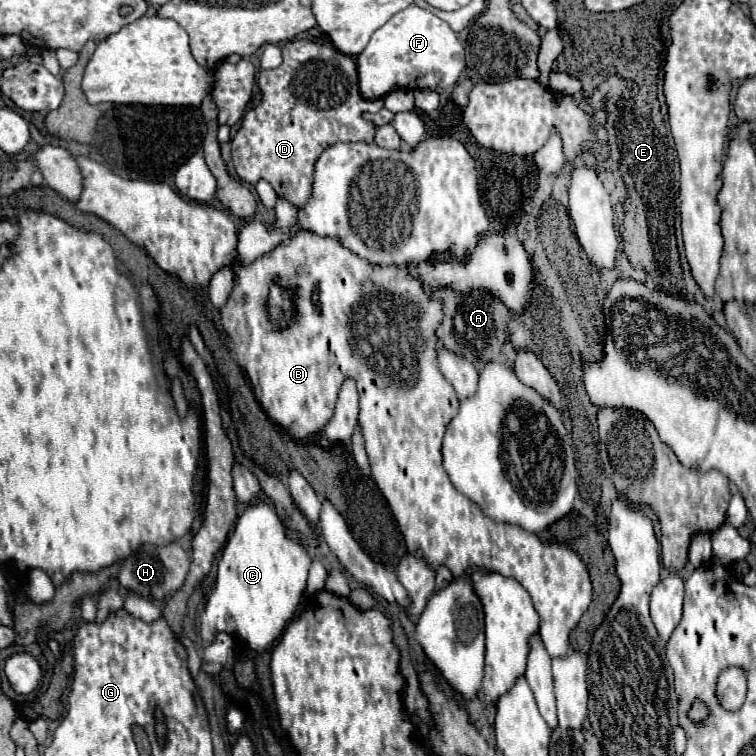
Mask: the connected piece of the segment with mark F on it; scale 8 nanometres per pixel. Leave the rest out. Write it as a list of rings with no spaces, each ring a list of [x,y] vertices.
[[[411,5],[405,11],[393,15],[381,29],[377,29],[371,35],[371,41],[367,43],[365,51],[357,57],[357,71],[359,71],[359,89],[365,99],[381,99],[393,89],[411,89],[411,91],[433,89],[437,93],[443,93],[451,89],[465,71],[465,49],[459,43],[457,33],[445,21],[441,21],[431,11]]]

